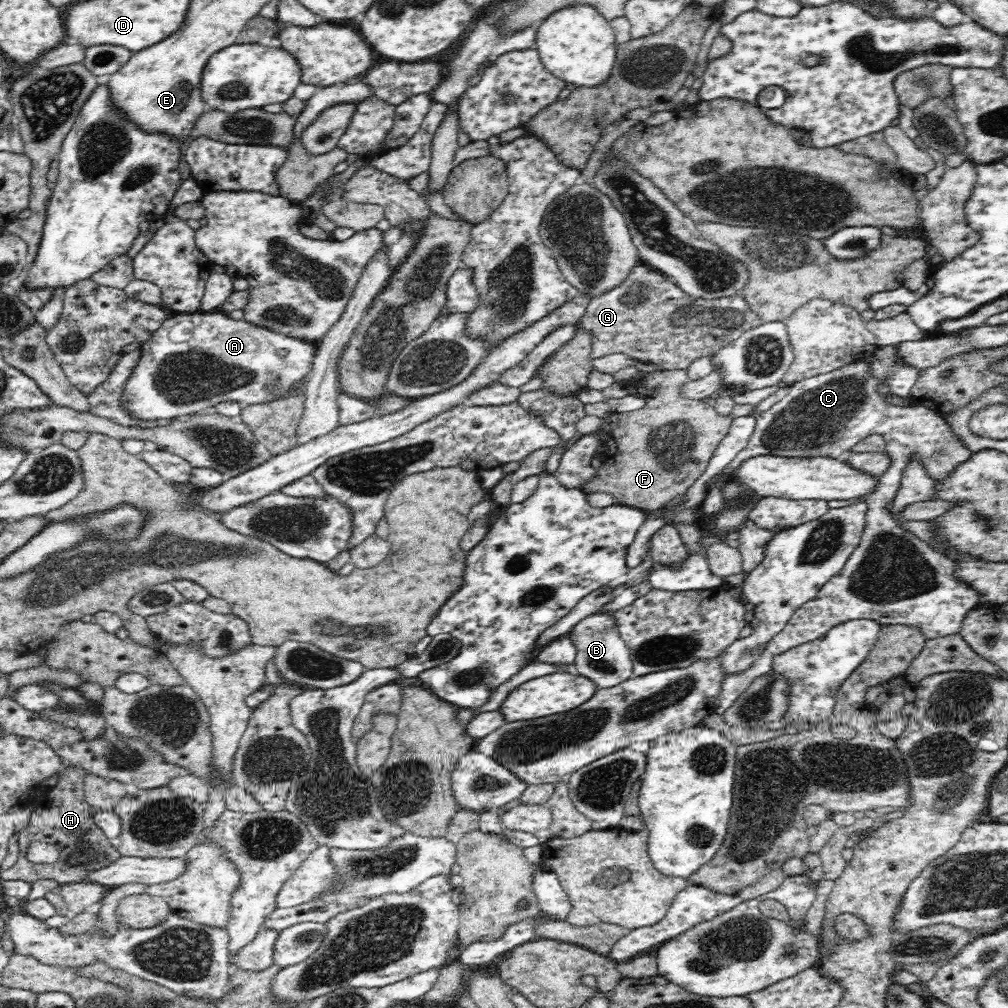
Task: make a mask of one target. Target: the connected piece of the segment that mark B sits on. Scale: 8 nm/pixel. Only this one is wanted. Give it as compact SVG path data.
M599 611L583 618L568 634L574 643L572 662L576 673L594 681L599 689L618 686L635 677L630 651L616 626L615 617L610 611Z

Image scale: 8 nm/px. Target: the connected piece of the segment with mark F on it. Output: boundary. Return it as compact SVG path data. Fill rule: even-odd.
M685 369L657 370L652 372L638 372L639 378L631 389L639 382L640 386L653 390L652 395L644 397L646 405L633 412L618 413L618 427L608 434L608 440L604 443L610 450L606 454L604 464L598 468L596 476L580 486L584 494L593 492L610 493L614 497L615 504L637 507L649 512L661 509L674 497L684 494L689 486L706 470L706 467L720 445L720 441L728 434L733 419L730 415L721 416L715 408L704 400L691 400L685 398L682 388L689 382Z

